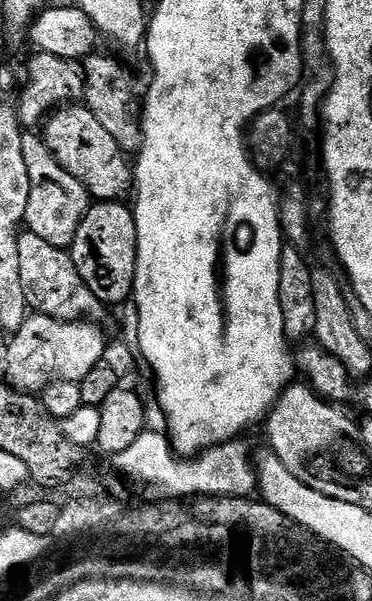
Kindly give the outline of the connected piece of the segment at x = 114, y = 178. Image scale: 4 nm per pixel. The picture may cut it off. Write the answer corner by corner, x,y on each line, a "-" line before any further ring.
69,102
57,107
47,117
42,128
44,144
48,152
66,170
66,174
74,174
82,186
86,186
89,197
93,201
103,202
125,199
124,195
134,188
134,168
129,157
110,138
110,133
102,127
102,122
94,118
94,114
83,103

